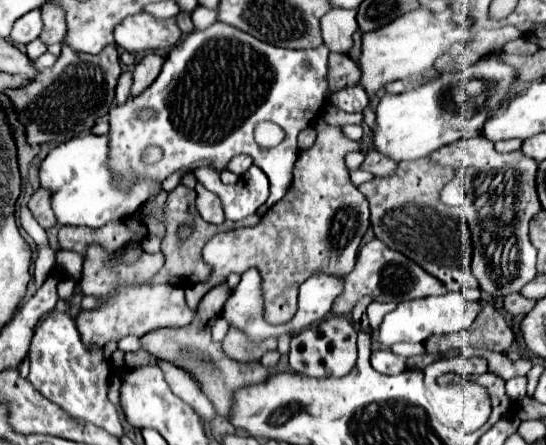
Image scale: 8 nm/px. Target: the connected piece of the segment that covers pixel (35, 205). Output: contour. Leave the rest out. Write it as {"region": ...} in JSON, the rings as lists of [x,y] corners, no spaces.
{"region":[[[39,188],[39,190],[31,196],[31,200],[29,200],[29,210],[33,212],[35,220],[37,220],[45,230],[49,230],[51,226],[55,226],[57,220],[55,220],[55,214],[53,214],[53,210],[51,210],[49,190]]]}

